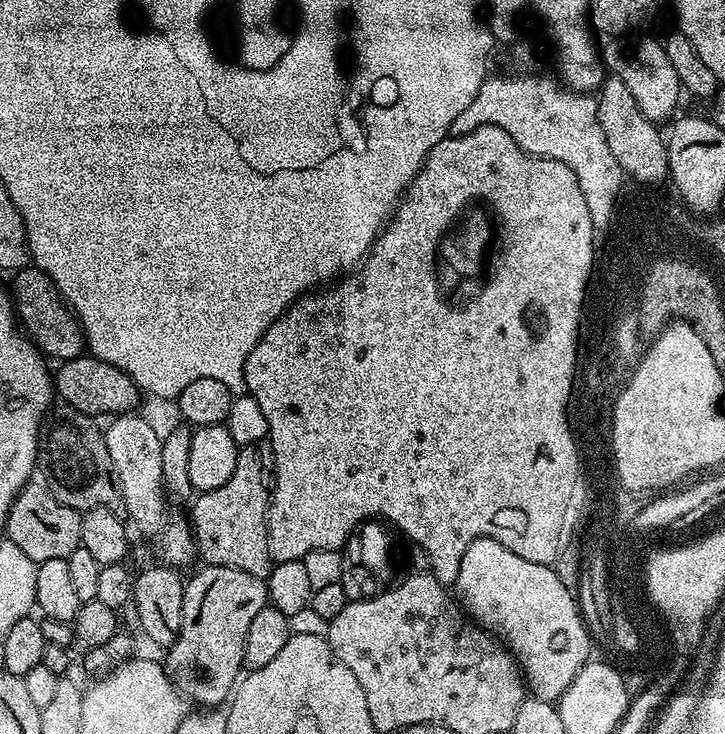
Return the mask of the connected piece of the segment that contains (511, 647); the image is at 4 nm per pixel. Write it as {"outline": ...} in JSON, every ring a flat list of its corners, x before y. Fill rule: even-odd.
{"outline":[[484,536,481,540,475,540,470,542,470,546,466,546,466,554,462,554,462,566,458,566,454,592,465,613,479,627,503,641,516,663,520,665,527,691,539,700,559,701,566,686,574,682,578,670,582,670,582,666,589,663,589,629,581,615,577,597,572,590,564,587,555,567,526,562,526,558,518,558,518,554,514,554,497,540]]}

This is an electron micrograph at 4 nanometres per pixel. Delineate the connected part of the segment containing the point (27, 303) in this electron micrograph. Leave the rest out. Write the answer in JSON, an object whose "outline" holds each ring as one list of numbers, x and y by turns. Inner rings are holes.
{"outline":[[35,266,20,268,11,277,10,299,16,309,16,319,29,340,52,362,73,360,85,355,86,345,80,321,68,306,68,301,60,297,60,292,48,275]]}

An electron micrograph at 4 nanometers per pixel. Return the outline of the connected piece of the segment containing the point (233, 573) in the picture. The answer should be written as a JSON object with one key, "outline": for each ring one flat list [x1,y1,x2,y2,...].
{"outline":[[213,564,201,569,187,577,182,630,178,630,178,638,167,648,168,657,163,657,162,663,169,682,185,700,196,706,220,706,231,697,238,683,244,668,246,633,258,610,269,607,269,591,265,581,246,574,246,570]]}

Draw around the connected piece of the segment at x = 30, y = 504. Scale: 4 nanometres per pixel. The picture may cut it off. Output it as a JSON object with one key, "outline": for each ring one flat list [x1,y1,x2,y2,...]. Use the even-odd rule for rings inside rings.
{"outline":[[29,482,14,498,14,502,8,511,8,526,6,538,26,554,39,566,42,562,50,562,50,558,62,558,67,560,74,550,80,547,80,535,82,534,81,513,76,512,70,506,58,502,54,494,42,482]]}

